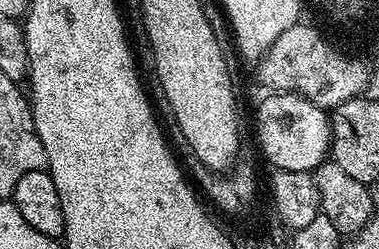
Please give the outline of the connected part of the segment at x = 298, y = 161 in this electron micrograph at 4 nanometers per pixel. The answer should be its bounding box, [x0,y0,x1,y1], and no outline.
[257,92,331,172]

